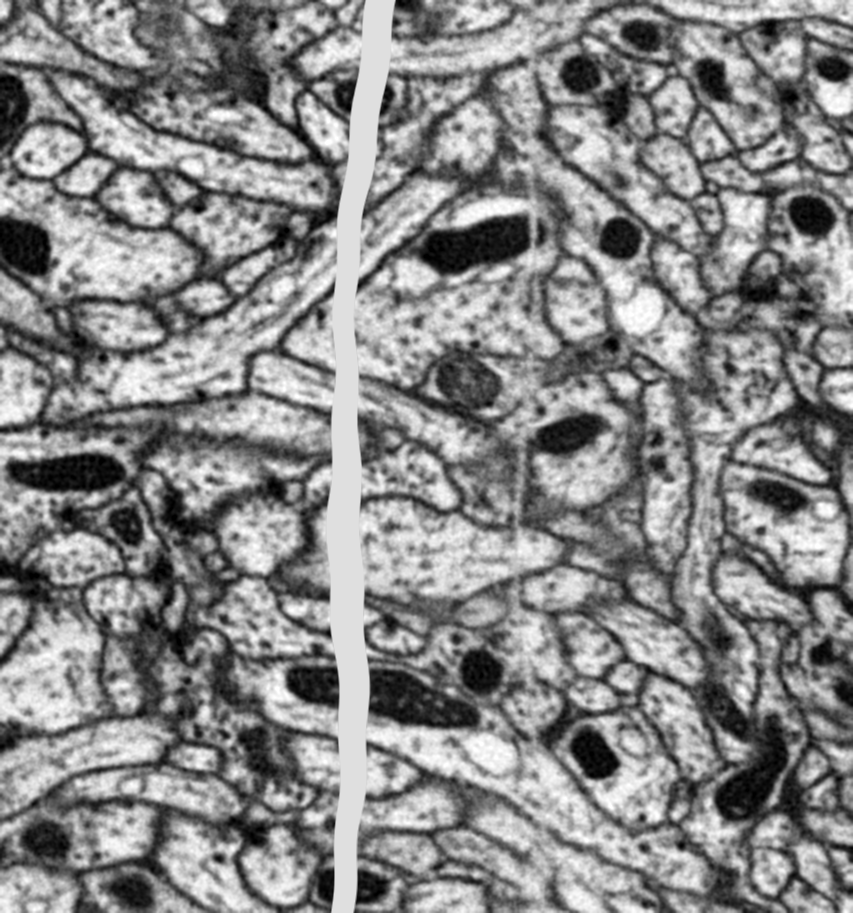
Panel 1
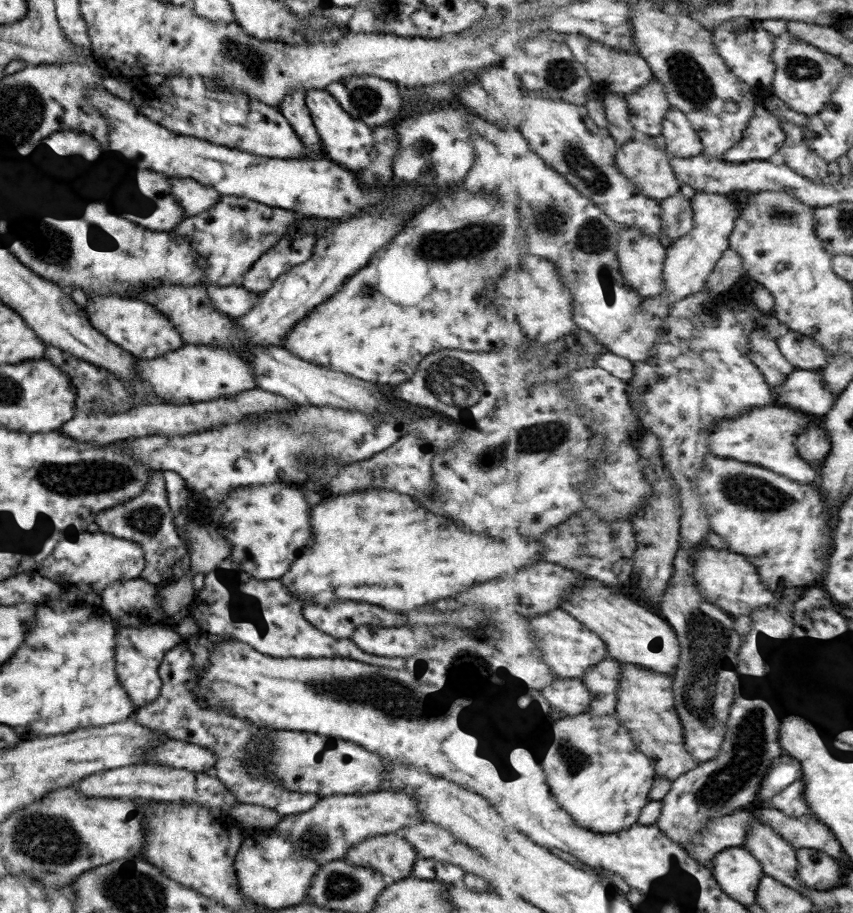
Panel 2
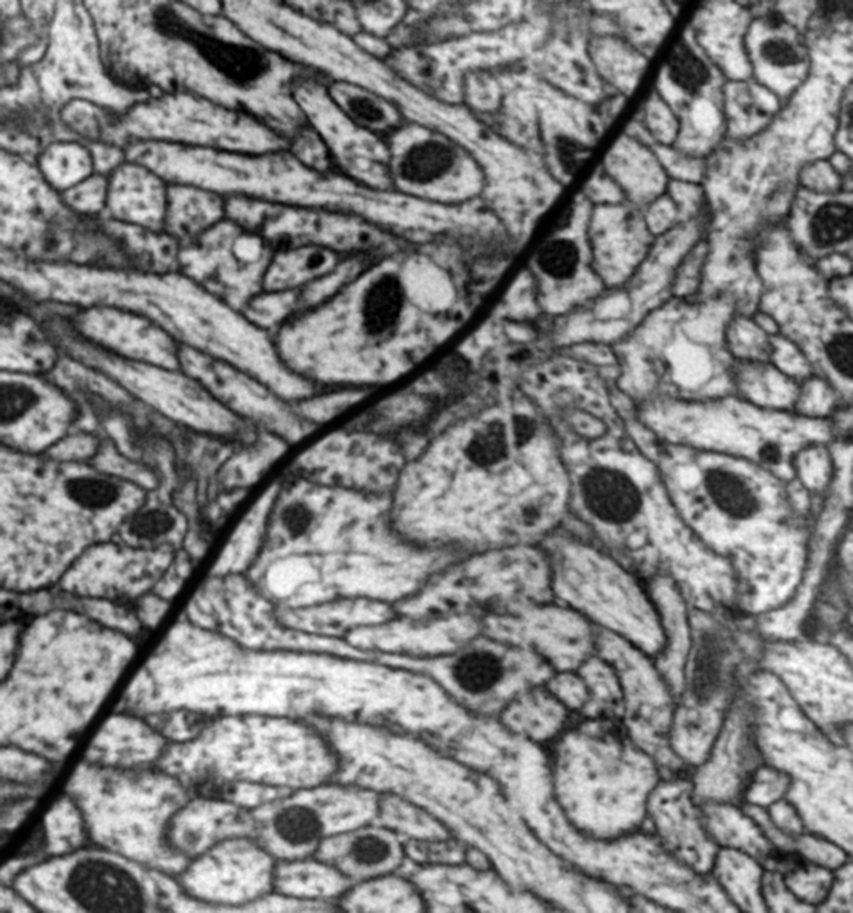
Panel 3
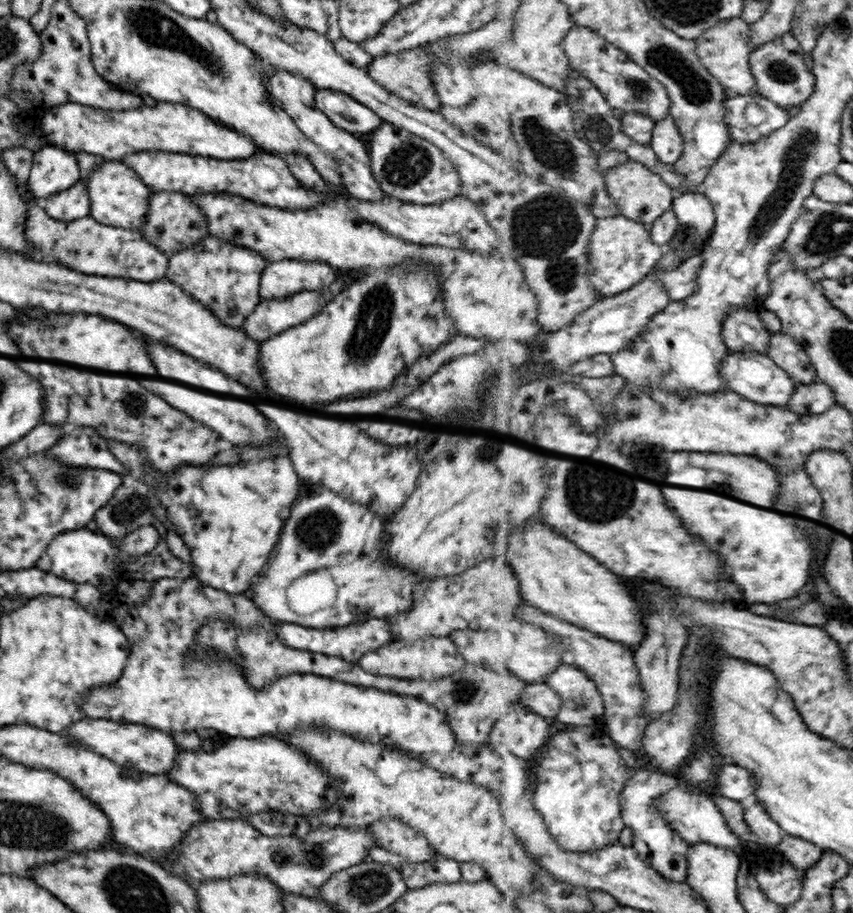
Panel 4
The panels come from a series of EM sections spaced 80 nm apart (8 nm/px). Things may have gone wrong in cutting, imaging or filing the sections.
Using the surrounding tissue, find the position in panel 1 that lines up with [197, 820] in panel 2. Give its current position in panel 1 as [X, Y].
[194, 820]

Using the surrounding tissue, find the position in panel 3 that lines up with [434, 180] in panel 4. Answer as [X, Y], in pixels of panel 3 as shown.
[454, 180]

